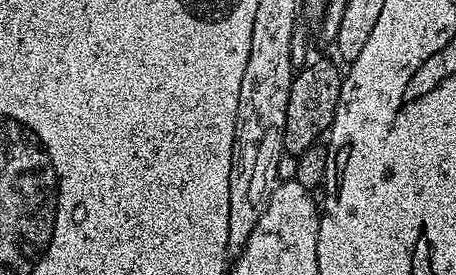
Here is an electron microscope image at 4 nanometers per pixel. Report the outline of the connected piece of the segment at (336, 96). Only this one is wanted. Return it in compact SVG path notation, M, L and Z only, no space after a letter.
M318 58L307 61L295 73L292 80L292 88L288 92L288 112L284 120L284 144L283 151L287 155L297 156L308 152L314 146L319 145L320 137L329 131L334 122L336 108L340 100L340 88L342 87L343 71L337 70L326 58Z

